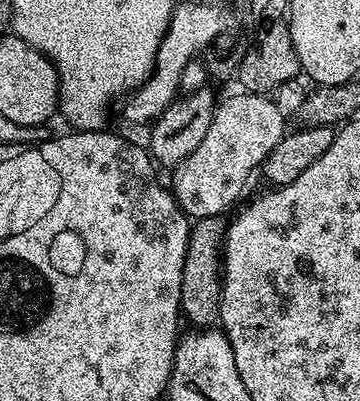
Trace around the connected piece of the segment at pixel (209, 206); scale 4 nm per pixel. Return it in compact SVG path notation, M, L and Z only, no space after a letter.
M238 92L218 102L201 146L172 172L172 193L192 220L222 216L244 191L249 175L262 166L269 151L286 134L285 117L270 96Z

